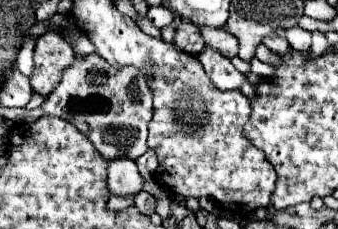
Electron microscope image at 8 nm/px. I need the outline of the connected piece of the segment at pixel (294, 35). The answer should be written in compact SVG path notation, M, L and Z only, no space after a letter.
M293 26L289 30L285 30L285 40L289 42L289 46L293 50L299 50L299 52L305 52L309 50L311 46L311 34L299 26Z

